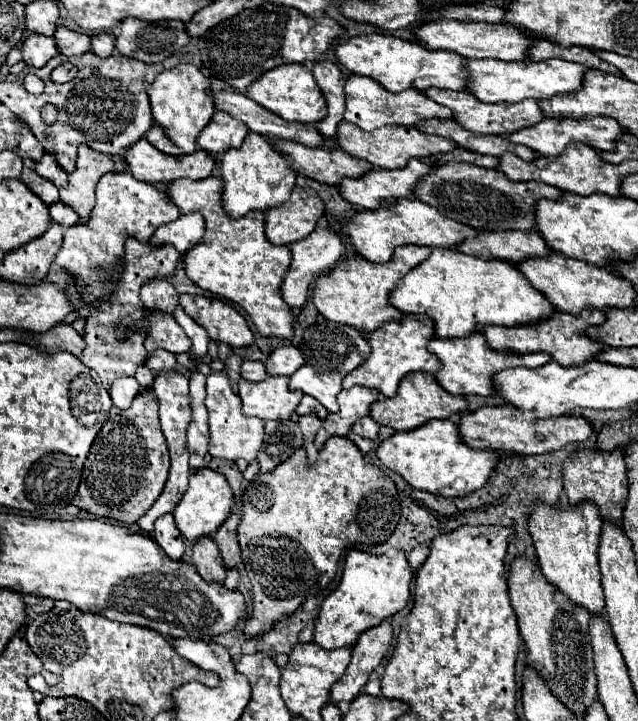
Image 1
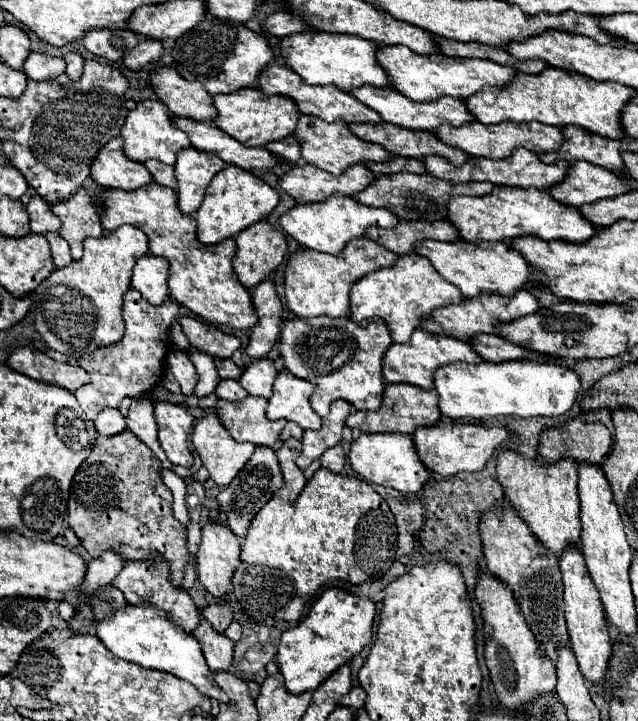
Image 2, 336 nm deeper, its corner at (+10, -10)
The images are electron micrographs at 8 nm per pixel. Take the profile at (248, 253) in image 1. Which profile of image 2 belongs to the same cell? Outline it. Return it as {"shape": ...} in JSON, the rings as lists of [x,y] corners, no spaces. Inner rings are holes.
{"shape":[[[148,183],[134,191],[106,189],[104,193],[94,195],[94,203],[102,203],[104,207],[102,227],[106,231],[114,231],[124,223],[138,227],[148,237],[148,253],[168,259],[168,291],[172,299],[212,325],[228,325],[244,331],[254,327],[258,317],[254,313],[250,293],[240,285],[232,269],[232,257],[236,253],[234,239],[220,241],[216,245],[200,245],[196,239],[196,221],[194,217],[178,211],[174,189],[158,183]]]}

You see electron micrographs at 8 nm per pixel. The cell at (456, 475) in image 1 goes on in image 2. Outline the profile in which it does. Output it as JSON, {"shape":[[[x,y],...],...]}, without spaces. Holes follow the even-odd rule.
{"shape":[[[362,433],[358,439],[352,441],[350,453],[348,453],[352,469],[370,483],[382,485],[382,487],[392,487],[402,493],[416,493],[424,487],[428,481],[430,473],[428,469],[420,463],[412,437],[400,435],[400,433],[380,433],[380,435],[366,435]]]}

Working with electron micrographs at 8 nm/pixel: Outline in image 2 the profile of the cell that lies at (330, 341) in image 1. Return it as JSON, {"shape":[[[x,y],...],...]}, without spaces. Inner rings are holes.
{"shape":[[[286,369],[278,373],[274,381],[274,393],[268,399],[266,417],[286,419],[298,423],[302,429],[320,429],[322,419],[310,407],[310,395],[314,385],[290,375]]]}

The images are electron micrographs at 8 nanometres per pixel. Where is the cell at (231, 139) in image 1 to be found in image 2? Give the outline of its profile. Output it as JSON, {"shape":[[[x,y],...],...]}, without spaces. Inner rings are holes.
{"shape":[[[186,147],[178,153],[174,177],[178,181],[178,209],[184,215],[194,215],[204,201],[204,193],[212,177],[224,169],[224,161],[212,153]]]}

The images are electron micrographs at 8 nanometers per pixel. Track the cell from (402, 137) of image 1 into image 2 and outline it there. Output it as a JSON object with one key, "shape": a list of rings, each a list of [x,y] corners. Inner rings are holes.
{"shape":[[[300,115],[298,117],[298,125],[294,129],[294,137],[300,143],[302,149],[302,159],[310,165],[316,165],[332,175],[340,175],[344,173],[350,165],[356,163],[366,163],[366,161],[388,161],[392,155],[380,147],[380,145],[372,145],[368,141],[358,139],[344,121],[322,121],[320,117],[312,117],[312,115]]]}

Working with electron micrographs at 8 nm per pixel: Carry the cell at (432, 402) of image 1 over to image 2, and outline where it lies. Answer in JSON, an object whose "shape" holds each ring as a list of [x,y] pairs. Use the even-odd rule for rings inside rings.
{"shape":[[[386,385],[382,405],[378,411],[354,411],[348,415],[346,425],[350,429],[358,429],[362,433],[406,433],[412,435],[416,427],[420,425],[436,425],[440,419],[438,409],[438,395],[434,389],[422,389],[416,385]]]}

